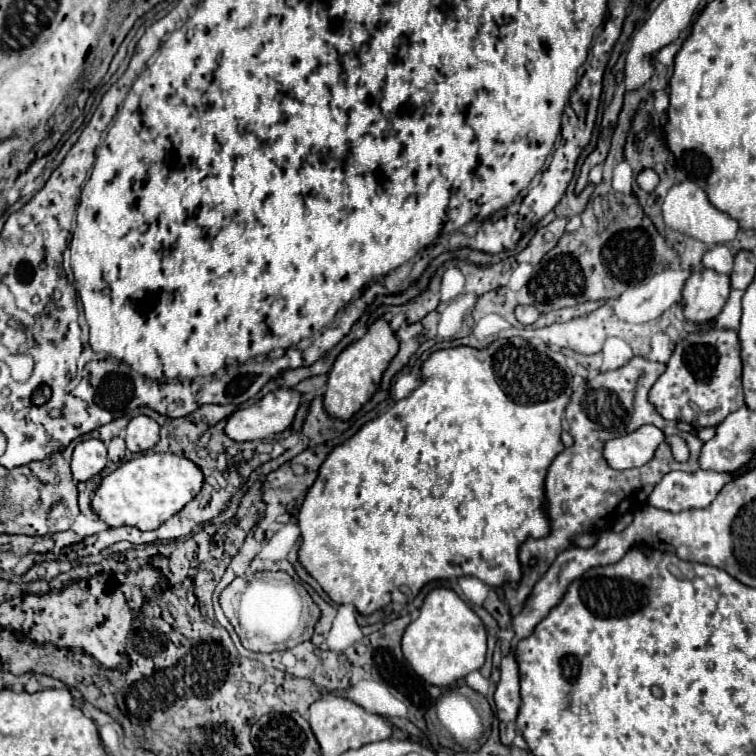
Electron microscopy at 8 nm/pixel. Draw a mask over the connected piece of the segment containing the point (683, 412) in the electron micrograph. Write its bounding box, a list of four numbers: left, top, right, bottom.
[649,327,745,427]

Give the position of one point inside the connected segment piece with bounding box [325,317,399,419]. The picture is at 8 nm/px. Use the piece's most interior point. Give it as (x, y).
(356, 373)

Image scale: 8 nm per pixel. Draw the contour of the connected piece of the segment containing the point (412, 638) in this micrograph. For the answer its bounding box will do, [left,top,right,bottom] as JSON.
[401,587,487,687]

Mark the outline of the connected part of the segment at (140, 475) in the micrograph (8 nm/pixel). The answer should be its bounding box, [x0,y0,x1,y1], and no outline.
[91,451,201,531]

